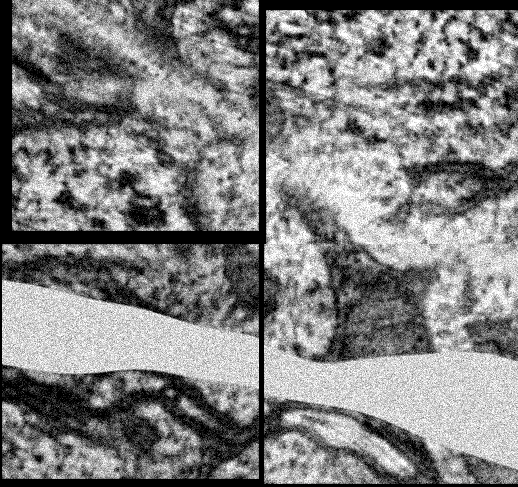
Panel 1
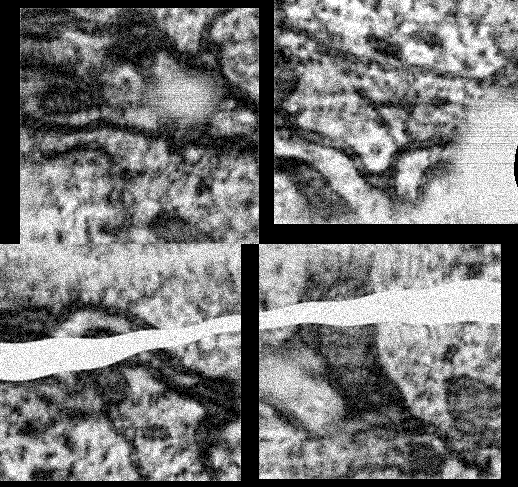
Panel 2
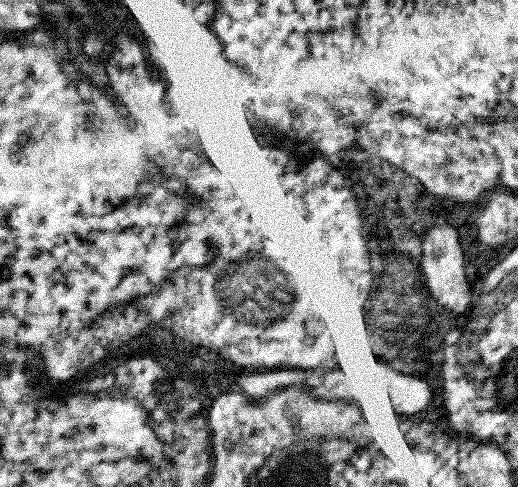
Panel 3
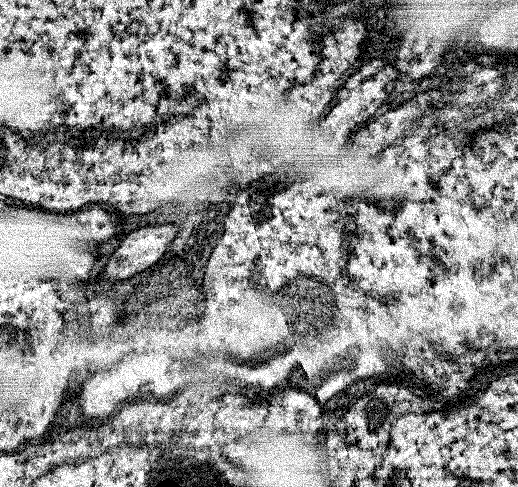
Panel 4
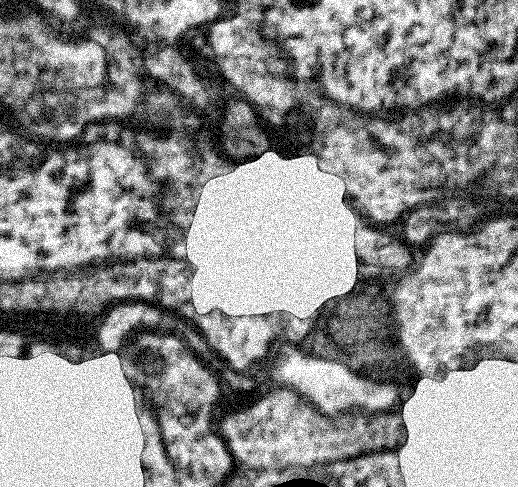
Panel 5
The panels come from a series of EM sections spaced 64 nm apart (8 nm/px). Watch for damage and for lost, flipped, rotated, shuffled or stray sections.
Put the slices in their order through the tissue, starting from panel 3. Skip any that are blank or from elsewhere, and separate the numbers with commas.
3, 4, 1, 5, 2

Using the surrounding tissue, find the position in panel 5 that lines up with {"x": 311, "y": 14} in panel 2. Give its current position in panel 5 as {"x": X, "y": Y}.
{"x": 329, "y": 61}

